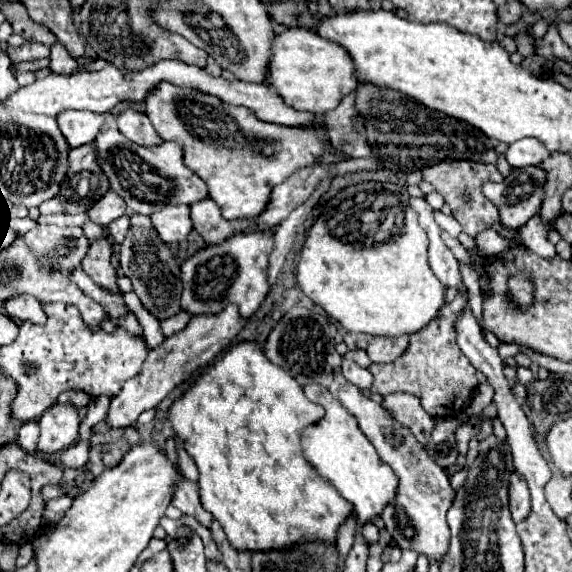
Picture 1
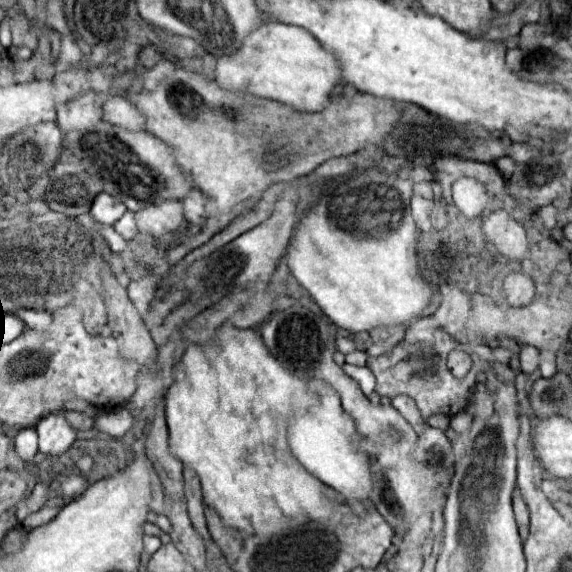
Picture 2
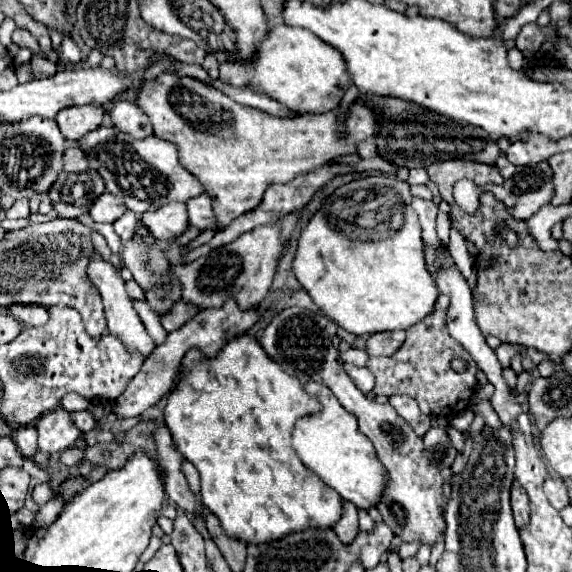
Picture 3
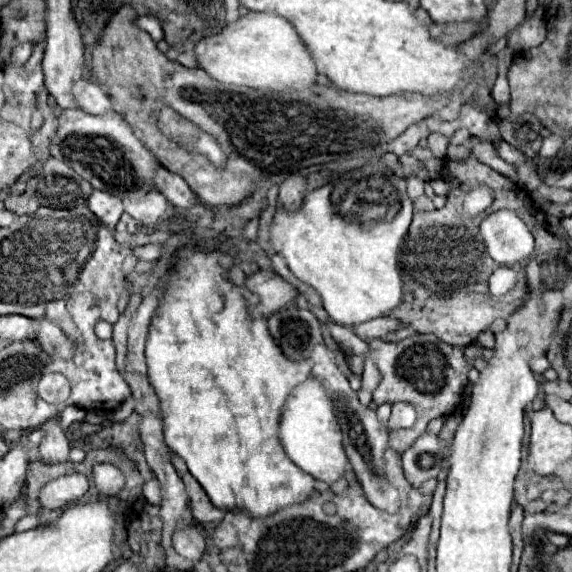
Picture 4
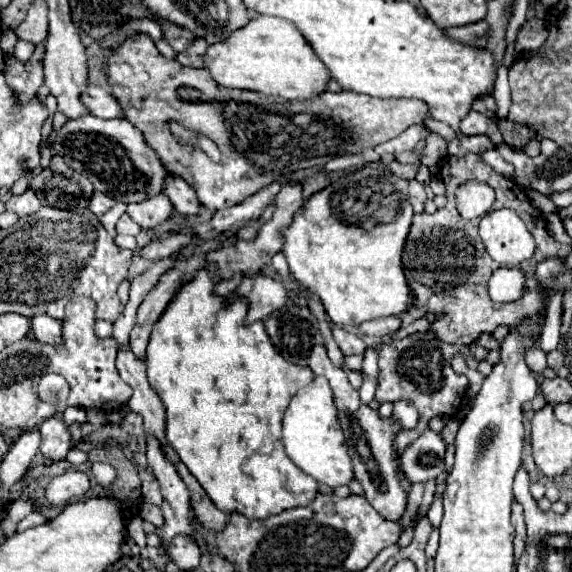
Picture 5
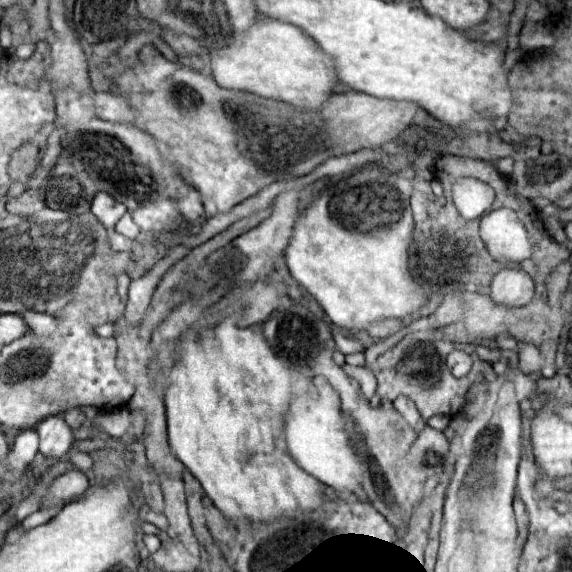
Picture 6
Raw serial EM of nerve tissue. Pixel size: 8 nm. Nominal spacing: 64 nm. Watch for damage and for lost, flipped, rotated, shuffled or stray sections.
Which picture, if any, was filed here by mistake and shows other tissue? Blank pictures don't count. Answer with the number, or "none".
none

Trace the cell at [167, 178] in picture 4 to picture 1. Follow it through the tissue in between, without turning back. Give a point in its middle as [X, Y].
[207, 218]

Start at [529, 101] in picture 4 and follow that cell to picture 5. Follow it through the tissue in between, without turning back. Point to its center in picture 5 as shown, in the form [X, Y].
[563, 91]

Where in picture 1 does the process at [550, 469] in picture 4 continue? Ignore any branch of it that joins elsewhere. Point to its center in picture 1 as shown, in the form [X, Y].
[566, 442]

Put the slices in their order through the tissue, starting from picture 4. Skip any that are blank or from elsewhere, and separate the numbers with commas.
4, 5, 6, 2, 3, 1

